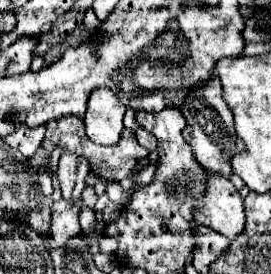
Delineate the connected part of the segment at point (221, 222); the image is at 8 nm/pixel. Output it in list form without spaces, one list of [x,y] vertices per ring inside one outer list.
[[[224,177],[208,179],[198,201],[200,201],[200,205],[194,209],[194,221],[196,223],[212,227],[214,231],[226,235],[228,239],[234,239],[238,233],[242,233],[242,227],[244,227],[244,203],[242,203],[242,197],[238,195],[236,187],[230,183],[230,179],[224,179]]]

